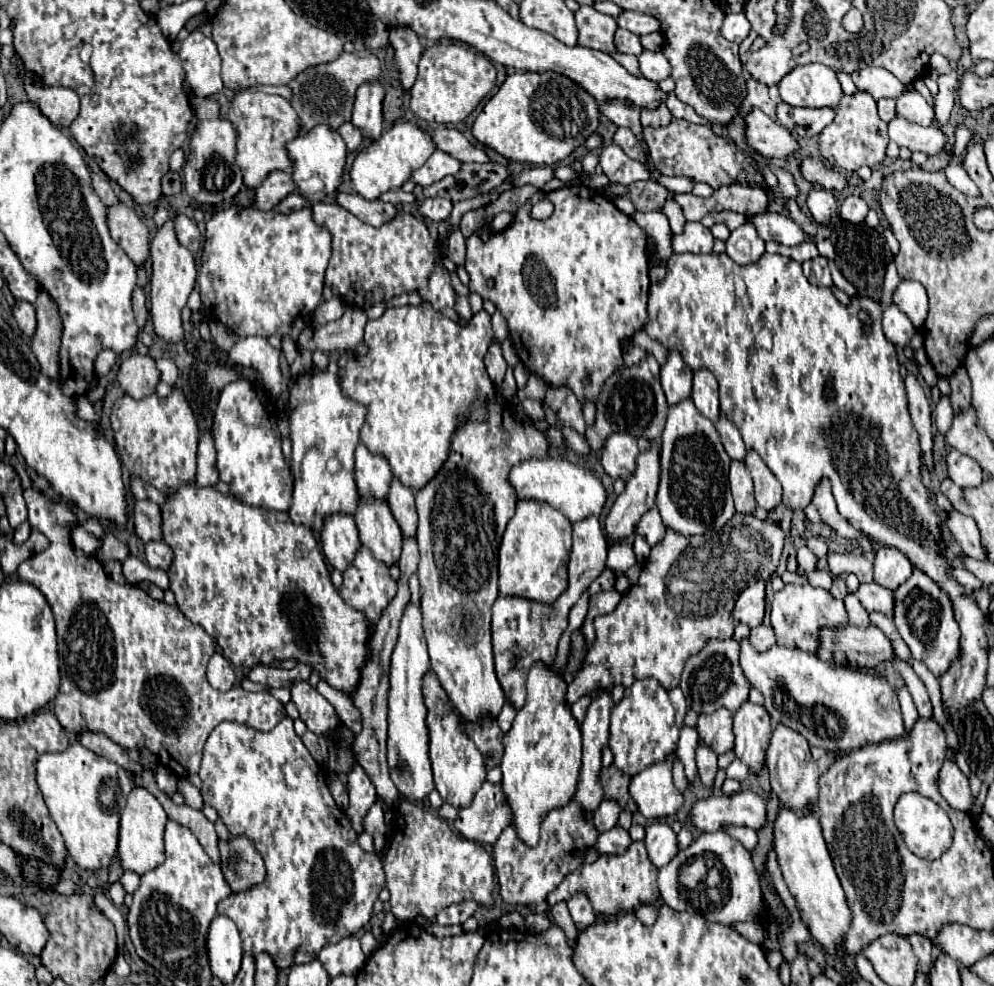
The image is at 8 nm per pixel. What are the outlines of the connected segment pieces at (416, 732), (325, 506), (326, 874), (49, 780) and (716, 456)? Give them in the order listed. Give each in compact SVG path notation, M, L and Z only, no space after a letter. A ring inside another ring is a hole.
M413 601L407 603L401 617L399 639L391 657L391 689L389 689L389 737L387 737L387 759L395 787L409 801L423 801L435 787L429 763L429 735L425 725L425 705L421 693L421 679L429 671L427 641L423 635L421 607Z
M335 353L329 355L329 369L325 373L305 373L295 379L295 385L291 389L289 399L289 431L291 431L292 461L291 471L295 475L295 491L292 495L292 505L289 507L289 517L295 525L307 525L313 531L321 529L321 521L325 513L353 513L357 505L357 485L353 481L353 451L359 443L359 429L365 421L365 407L349 401L337 381L337 365L335 365ZM337 459L341 463L341 469L337 473L327 471L327 461Z
M223 721L221 725L217 725L213 729L213 733L209 735L207 743L205 743L205 751L203 751L203 761L201 761L201 769L199 769L199 777L203 781L203 787L201 787L201 795L203 795L203 801L207 805L211 805L213 809L217 809L221 821L227 825L229 833L233 837L239 837L239 835L245 835L247 839L253 841L255 849L259 851L259 855L263 857L265 861L265 867L267 867L267 877L265 881L259 885L259 887L251 887L247 891L243 891L241 895L237 893L231 893L227 899L223 899L219 905L217 905L217 913L219 915L227 915L229 919L233 919L233 923L237 925L239 933L241 933L241 939L243 939L243 951L245 953L269 953L275 961L275 965L279 969L285 969L285 967L291 967L293 965L293 955L297 951L307 951L307 953L319 953L323 945L329 943L329 939L333 935L353 935L357 933L369 919L371 919L371 911L373 911L373 903L377 901L381 889L385 887L385 875L383 875L383 865L381 865L381 857L379 855L371 855L371 853L365 853L359 843L357 843L357 833L353 831L353 827L349 825L349 819L345 817L345 813L335 805L329 789L327 789L327 783L325 783L325 771L317 765L317 761L311 757L311 753L307 751L307 747L303 745L303 741L295 735L293 731L293 721L279 721L275 729L271 729L269 733L257 733L255 729L247 727L247 725L237 725L237 723L231 723L231 721ZM319 893L323 897L329 897L329 899L323 899L319 901Z
M73 741L61 753L39 755L35 767L37 767L37 783L45 797L47 809L53 821L57 823L73 861L89 871L95 871L99 867L109 867L117 851L119 813L109 811L99 803L99 787L103 779L117 777L119 765L89 751L79 741Z
M683 399L669 407L661 441L661 483L657 507L665 525L685 537L725 525L725 521L735 515L727 477L731 459L719 441L715 425L695 409L691 399Z

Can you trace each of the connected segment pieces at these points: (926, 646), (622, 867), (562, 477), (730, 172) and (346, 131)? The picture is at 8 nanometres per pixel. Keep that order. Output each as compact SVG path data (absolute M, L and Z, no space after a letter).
M917 569L903 585L899 585L893 591L893 597L895 597L893 621L899 635L907 643L911 655L917 661L923 661L931 669L931 673L939 677L949 667L949 661L957 657L959 637L961 637L959 625L953 617L953 607L949 605L949 597L945 597L939 585L933 583L929 577L925 577Z
M635 841L623 855L600 855L595 863L583 863L581 867L577 867L555 887L555 891L547 895L547 903L555 905L559 901L567 901L577 891L583 891L587 893L595 913L617 915L621 911L635 911L635 907L639 905L651 905L659 901L657 871L659 869L647 857L645 843Z
M547 457L547 459L529 459L523 461L521 465L513 467L509 473L511 485L517 489L519 499L537 499L545 501L551 507L559 509L571 523L579 523L589 515L601 515L605 501L607 501L607 491L599 475L591 471L583 463L569 461L565 457Z
M673 119L667 127L645 127L643 129L643 137L645 137L645 141L647 141L647 145L649 145L649 153L651 153L651 157L653 157L653 161L655 161L655 165L657 165L657 169L663 173L663 175L687 175L687 177L691 177L693 181L701 181L701 183L707 183L707 185L711 185L713 189L717 189L717 187L721 187L721 185L729 185L729 183L743 183L743 185L747 185L749 181L755 181L755 183L761 183L763 187L765 187L765 183L763 183L763 177L757 173L757 169L753 167L753 157L749 155L749 153L745 153L741 147L737 147L731 139L727 139L727 137L717 137L709 127L705 127L705 125L695 125L695 123L689 123L689 121L685 121L685 119Z
M347 121L345 125L341 125L341 127L339 127L339 133L345 137L345 143L347 143L347 149L349 149L349 151L357 151L357 149L363 145L363 141L365 141L363 131L357 129L351 121Z

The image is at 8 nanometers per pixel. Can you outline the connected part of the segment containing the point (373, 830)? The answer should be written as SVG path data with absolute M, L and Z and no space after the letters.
M379 801L365 813L363 827L365 827L365 831L375 839L377 853L383 855L385 845L387 845L387 839L385 839L385 835L387 835L387 827L385 827L385 821L383 821L383 807L381 807Z

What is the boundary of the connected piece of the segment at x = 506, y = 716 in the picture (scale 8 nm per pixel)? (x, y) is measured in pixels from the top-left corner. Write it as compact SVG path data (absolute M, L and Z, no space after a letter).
M506 701L503 706L503 711L501 711L499 717L497 717L497 723L499 723L499 727L501 727L503 733L507 733L507 731L511 729L511 723L513 723L515 716L516 710L508 701Z

